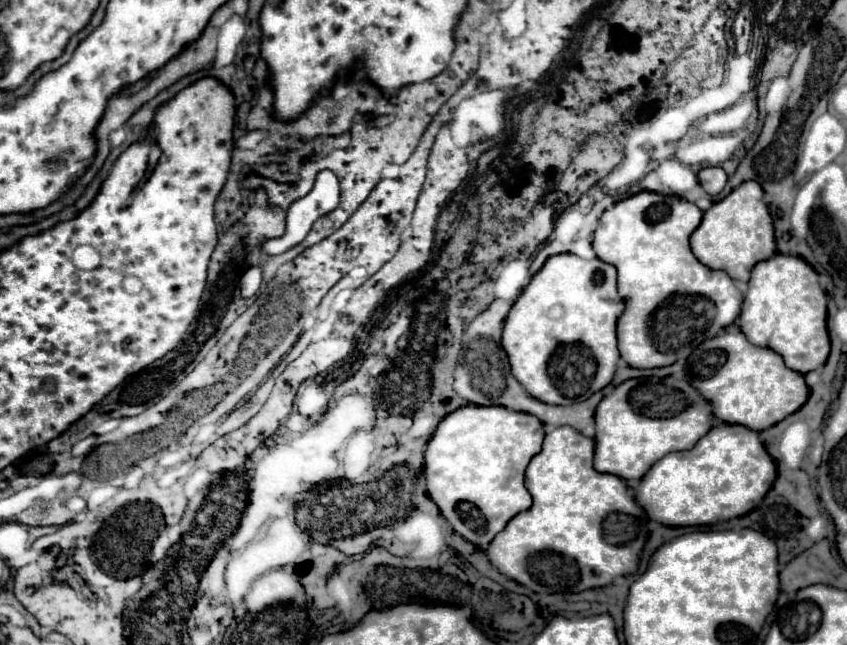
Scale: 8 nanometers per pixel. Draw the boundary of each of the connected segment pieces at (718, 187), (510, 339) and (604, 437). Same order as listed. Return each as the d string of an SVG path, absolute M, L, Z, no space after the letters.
M709 166L709 168L701 168L699 170L699 184L705 188L707 194L719 194L723 190L727 182L727 174L723 168L717 166Z
M555 254L547 258L543 268L531 278L517 302L507 314L501 346L507 350L511 374L521 386L545 404L573 404L581 396L589 396L605 388L619 360L617 350L617 318L623 312L623 302L615 286L615 268L599 258L585 260L575 254Z
M669 374L665 378L631 378L615 386L615 390L599 402L595 410L595 470L615 474L627 482L637 482L663 454L675 450L691 450L695 442L713 428L711 404L683 378L683 374Z

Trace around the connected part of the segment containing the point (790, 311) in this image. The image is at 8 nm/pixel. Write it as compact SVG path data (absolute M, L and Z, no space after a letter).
M775 254L759 262L751 272L749 290L743 298L739 328L751 344L777 352L785 366L799 374L821 368L829 356L829 334L827 294L819 286L817 272L799 256Z

